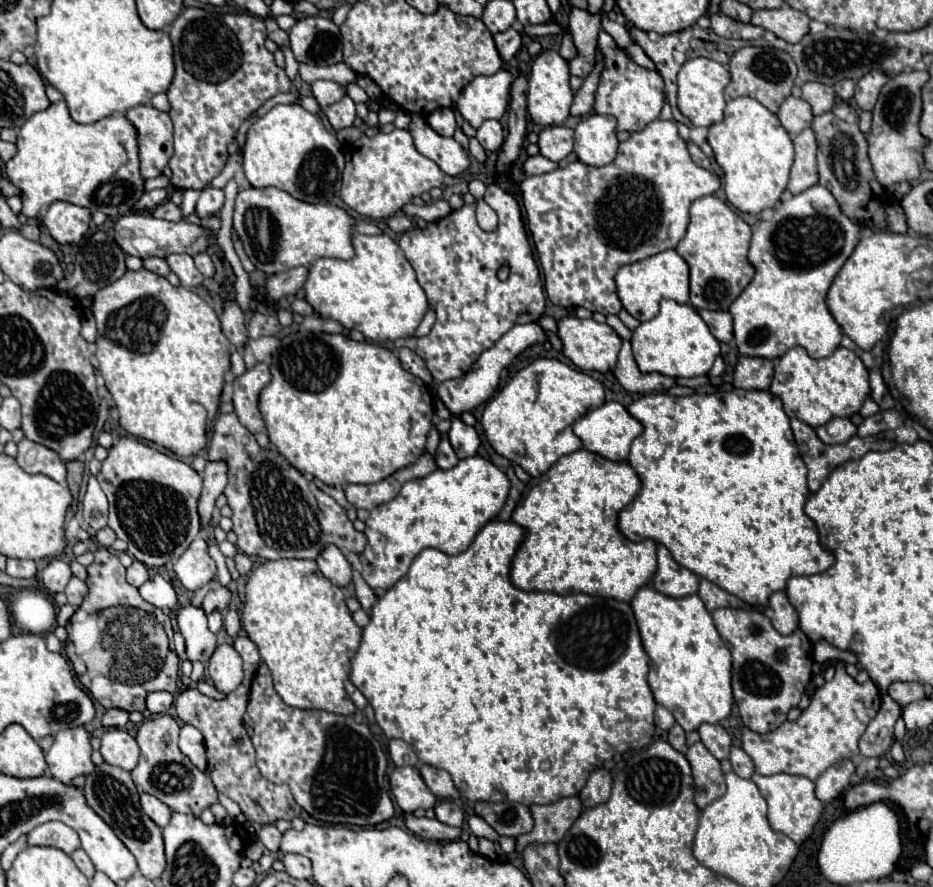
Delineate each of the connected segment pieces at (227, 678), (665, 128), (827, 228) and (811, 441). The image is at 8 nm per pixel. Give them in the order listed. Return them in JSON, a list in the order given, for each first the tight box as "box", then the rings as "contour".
[{"box":[209,645,243,693],"contour":[[[219,645],[209,661],[209,675],[221,693],[235,691],[243,681],[241,655],[231,645]]]},{"box":[513,121,721,315],"contour":[[[653,121],[647,129],[633,133],[619,145],[619,153],[613,163],[591,167],[575,161],[543,175],[531,175],[523,183],[515,185],[513,191],[523,197],[527,229],[531,231],[539,253],[545,275],[545,291],[551,303],[561,307],[585,307],[603,315],[617,315],[623,307],[615,287],[615,273],[619,267],[677,247],[689,225],[689,205],[699,197],[713,195],[719,187],[721,181],[711,169],[703,169],[693,163],[685,141],[677,133],[677,123]]]},{"box":[729,185,859,359],"contour":[[[821,185],[779,203],[769,221],[759,221],[749,249],[749,261],[757,273],[729,307],[739,353],[779,359],[791,347],[801,345],[815,359],[829,357],[839,347],[843,331],[827,309],[827,291],[859,237],[859,225],[841,213],[837,199]]]},{"box":[791,419,895,493],"contour":[[[791,419],[791,429],[793,429],[793,433],[795,433],[795,441],[797,441],[797,447],[799,447],[799,455],[801,455],[801,459],[805,461],[805,465],[807,465],[807,469],[809,469],[807,479],[809,479],[809,489],[811,489],[811,493],[815,493],[815,491],[823,485],[823,481],[829,477],[829,473],[831,473],[837,465],[841,465],[841,463],[845,463],[845,461],[851,461],[851,459],[859,459],[859,457],[863,457],[867,451],[885,451],[885,449],[895,447],[895,441],[885,441],[885,439],[877,439],[877,437],[851,437],[851,441],[847,441],[847,443],[843,443],[843,445],[825,445],[825,443],[815,435],[815,429],[813,429],[813,427],[809,427],[807,423],[803,423],[803,421],[799,421],[799,419]]]}]

